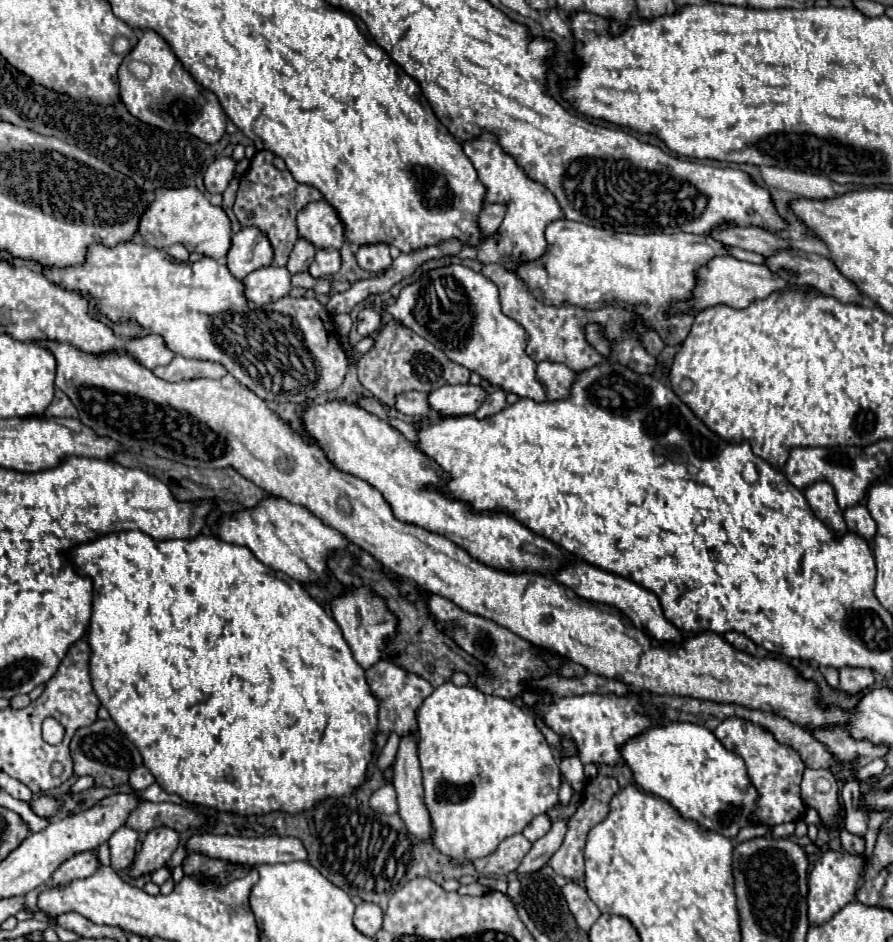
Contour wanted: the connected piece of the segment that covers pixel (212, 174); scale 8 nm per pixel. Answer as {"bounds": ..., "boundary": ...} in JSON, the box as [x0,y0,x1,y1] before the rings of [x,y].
{"bounds":[204,157,234,193],"boundary":[[[220,157],[216,159],[208,171],[204,173],[204,187],[208,193],[224,193],[228,183],[232,181],[234,175],[234,159],[232,157]]]}

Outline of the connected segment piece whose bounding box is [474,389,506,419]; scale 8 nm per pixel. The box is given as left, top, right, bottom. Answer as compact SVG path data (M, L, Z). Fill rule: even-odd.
M498 389L498 391L490 393L490 395L484 399L484 403L482 403L480 409L474 413L474 417L476 417L476 419L486 419L486 417L492 417L492 415L500 413L504 407L506 407L506 393Z

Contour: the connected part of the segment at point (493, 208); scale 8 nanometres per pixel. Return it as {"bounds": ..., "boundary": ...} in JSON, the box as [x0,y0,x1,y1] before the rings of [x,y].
{"bounds":[478,205,506,241],"boundary":[[[486,205],[480,215],[478,215],[478,229],[480,229],[480,241],[492,237],[502,219],[504,219],[504,213],[506,213],[506,207],[504,205]]]}

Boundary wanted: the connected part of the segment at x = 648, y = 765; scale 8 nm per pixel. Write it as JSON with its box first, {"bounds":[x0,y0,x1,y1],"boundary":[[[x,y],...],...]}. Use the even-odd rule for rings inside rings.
{"bounds":[622,723,760,839],"boundary":[[[668,723],[628,741],[622,747],[636,783],[672,805],[684,819],[698,823],[706,831],[736,839],[740,829],[750,825],[758,809],[760,793],[752,785],[744,761],[722,747],[712,731],[694,723]]]}

